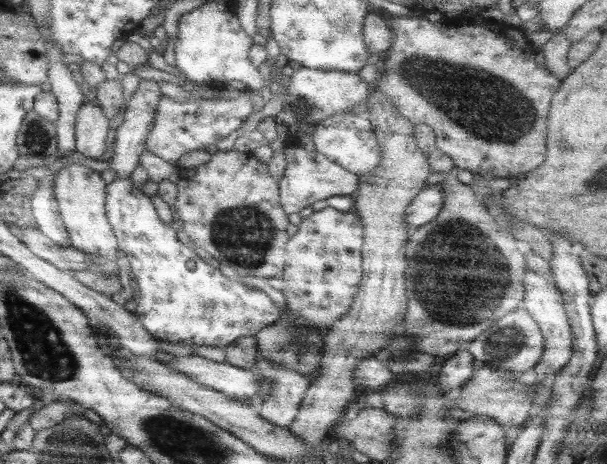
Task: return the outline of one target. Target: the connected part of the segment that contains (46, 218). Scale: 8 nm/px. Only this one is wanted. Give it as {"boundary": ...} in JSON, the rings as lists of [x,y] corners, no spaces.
{"boundary":[[[55,175],[39,181],[38,189],[31,195],[31,208],[35,227],[60,247],[70,246],[70,234],[59,214],[58,202],[54,198]]]}

